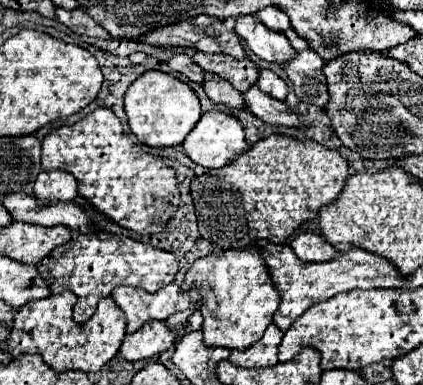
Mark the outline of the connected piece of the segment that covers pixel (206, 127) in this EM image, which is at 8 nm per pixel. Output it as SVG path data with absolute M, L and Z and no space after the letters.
M219 110L205 112L201 116L201 120L197 122L197 126L193 128L193 132L185 138L183 150L185 150L185 154L195 164L199 164L199 166L203 166L207 170L211 170L211 168L223 168L223 166L235 162L245 152L245 132L243 132L243 126L231 114L223 114Z

